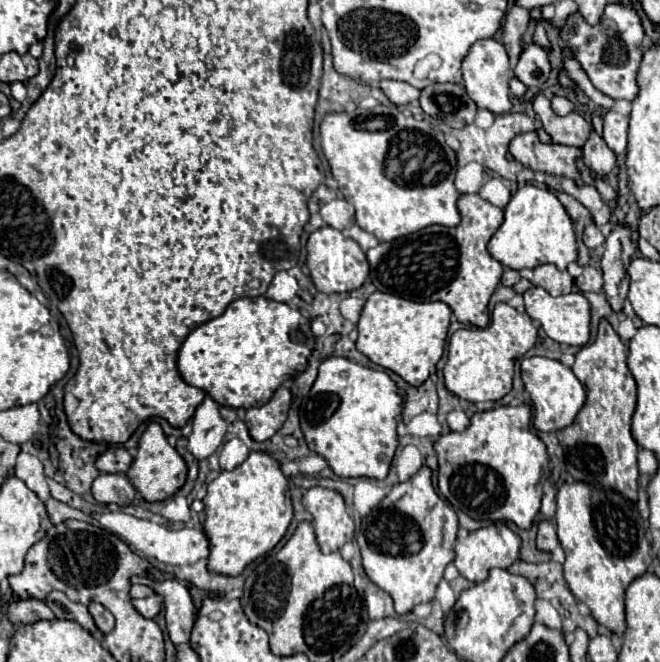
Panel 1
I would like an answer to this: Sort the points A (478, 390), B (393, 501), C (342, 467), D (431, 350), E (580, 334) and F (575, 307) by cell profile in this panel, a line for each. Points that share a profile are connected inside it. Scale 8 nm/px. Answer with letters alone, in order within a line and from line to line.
A
B
C
D
E F

